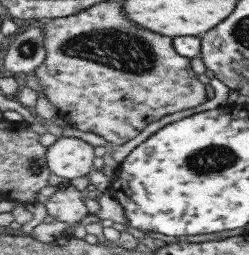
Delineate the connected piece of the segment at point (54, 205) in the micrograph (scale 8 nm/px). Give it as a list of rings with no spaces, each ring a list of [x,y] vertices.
[[[72,185],[59,189],[45,199],[47,214],[53,216],[55,221],[59,220],[68,225],[80,222],[90,214],[83,201],[85,197],[87,197],[87,191],[77,190]]]

